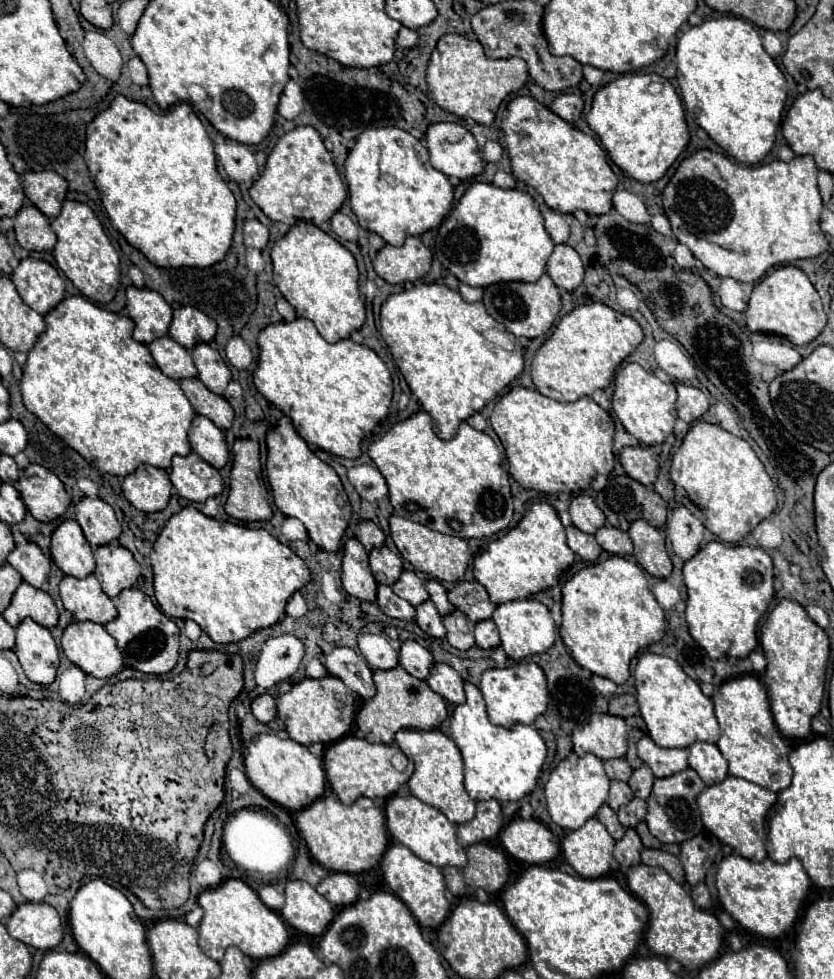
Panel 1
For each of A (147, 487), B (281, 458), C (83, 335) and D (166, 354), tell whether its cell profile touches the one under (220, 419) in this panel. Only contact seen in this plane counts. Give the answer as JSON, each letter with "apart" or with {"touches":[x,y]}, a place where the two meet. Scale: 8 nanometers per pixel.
{"A":"apart","B":"apart","C":{"touches":[186,397]},"D":{"touches":[187,378]}}

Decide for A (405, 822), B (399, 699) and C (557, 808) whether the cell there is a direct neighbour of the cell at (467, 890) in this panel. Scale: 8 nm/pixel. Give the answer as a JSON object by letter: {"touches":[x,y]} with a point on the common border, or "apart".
{"A":{"touches":[458,867]},"B":"apart","C":"apart"}

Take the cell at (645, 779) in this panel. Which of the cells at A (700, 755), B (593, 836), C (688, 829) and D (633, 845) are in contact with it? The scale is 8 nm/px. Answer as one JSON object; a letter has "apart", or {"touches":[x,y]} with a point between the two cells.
{"A":"apart","B":"apart","C":{"touches":[651,789]},"D":"apart"}

